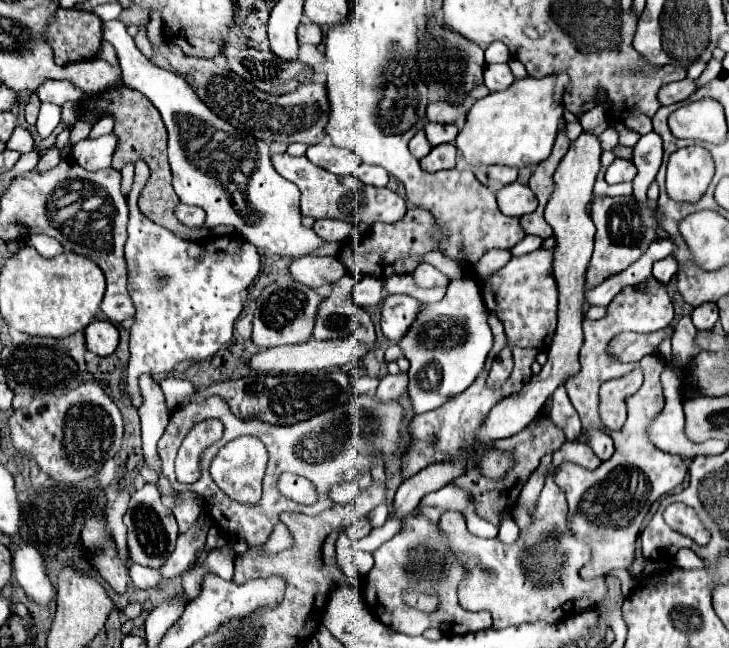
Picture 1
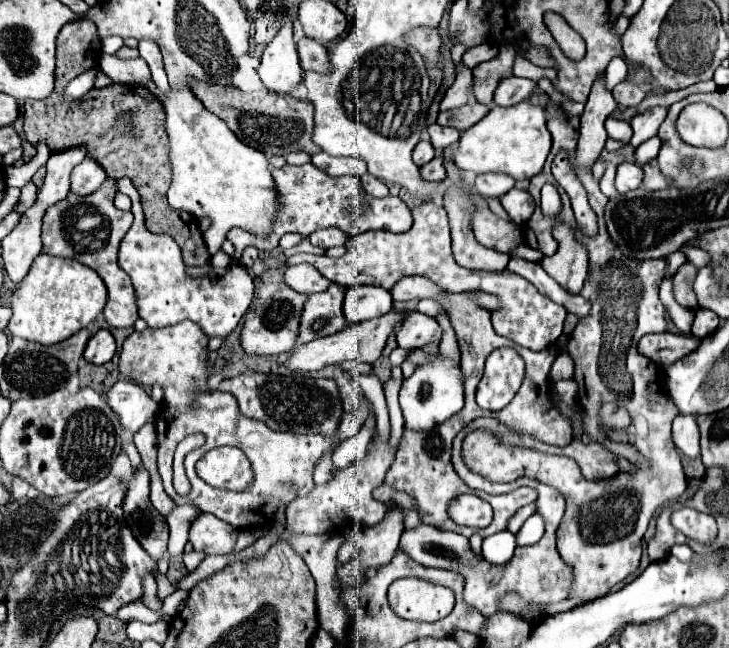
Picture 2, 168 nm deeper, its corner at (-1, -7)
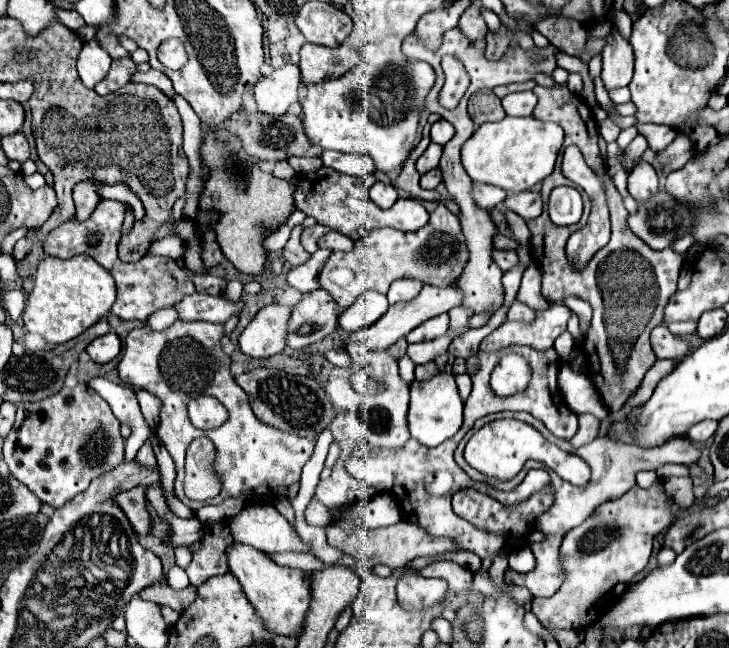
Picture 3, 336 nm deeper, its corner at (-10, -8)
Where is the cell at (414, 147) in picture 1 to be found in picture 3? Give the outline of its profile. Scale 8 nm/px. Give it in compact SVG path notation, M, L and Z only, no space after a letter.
M430 142L430 146L426 148L426 152L416 160L416 170L418 170L420 174L426 174L426 172L438 168L440 156L442 156L442 146Z

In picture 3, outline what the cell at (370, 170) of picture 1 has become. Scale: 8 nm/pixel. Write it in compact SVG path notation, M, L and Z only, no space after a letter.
M374 182L370 188L370 198L380 206L380 208L392 208L394 202L398 200L398 190L392 184L382 184Z

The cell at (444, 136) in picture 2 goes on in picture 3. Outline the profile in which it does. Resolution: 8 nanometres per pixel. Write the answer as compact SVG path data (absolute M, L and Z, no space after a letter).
M438 120L438 122L432 124L432 130L430 130L430 140L432 140L432 142L444 146L452 136L454 136L454 128L452 128L450 122Z

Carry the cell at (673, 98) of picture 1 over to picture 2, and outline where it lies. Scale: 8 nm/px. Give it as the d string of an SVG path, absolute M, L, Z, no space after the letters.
M651 107L651 109L647 109L645 113L635 115L635 117L629 121L629 125L633 127L631 145L637 147L637 145L641 145L643 141L655 137L659 125L661 125L663 119L667 117L667 111L669 111L667 107Z

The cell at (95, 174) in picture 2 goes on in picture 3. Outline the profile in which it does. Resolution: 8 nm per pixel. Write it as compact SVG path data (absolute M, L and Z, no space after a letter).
M80 182L74 186L74 204L76 204L76 220L88 220L90 214L94 212L96 204L98 204L98 194L96 194L96 182Z

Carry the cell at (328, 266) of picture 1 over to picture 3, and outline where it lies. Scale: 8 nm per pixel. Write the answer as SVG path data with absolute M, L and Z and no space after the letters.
M319 248L316 250L308 262L304 262L304 264L300 264L288 272L288 276L286 276L288 284L300 292L312 292L312 290L320 288L318 272L322 270L324 262L331 254L332 252L328 249Z

